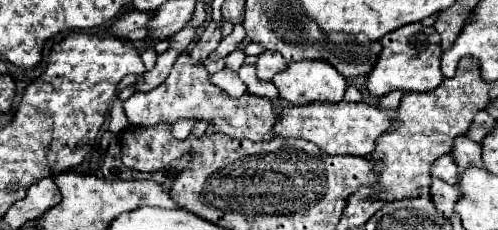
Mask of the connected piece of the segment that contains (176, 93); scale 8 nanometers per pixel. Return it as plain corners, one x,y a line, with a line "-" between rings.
183,53
171,69
167,83
155,87
149,93
135,93
131,95
125,105
125,115
131,125
137,127
153,127
161,123
173,125
179,119
195,119
207,121
213,125
215,133
225,133
235,139
249,139
249,141
271,141
273,139
273,125
279,117
279,107
275,99
259,97
245,93
239,99
229,97
223,89
211,83
209,73
205,71
201,61
193,61
187,53

